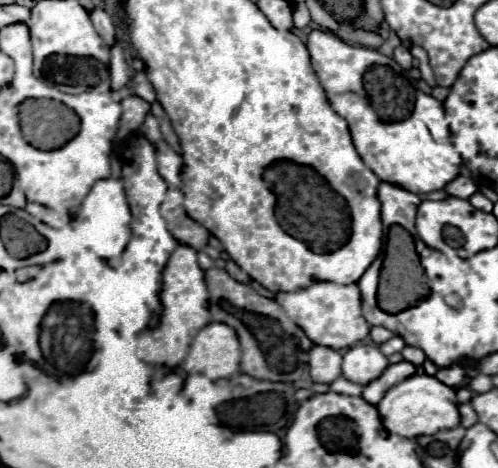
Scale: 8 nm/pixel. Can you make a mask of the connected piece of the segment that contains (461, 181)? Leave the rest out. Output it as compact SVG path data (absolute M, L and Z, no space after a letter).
M459 174L455 180L451 180L447 186L445 186L445 192L449 196L457 196L457 198L469 198L471 194L475 194L479 188L477 188L477 182L469 176L463 176Z

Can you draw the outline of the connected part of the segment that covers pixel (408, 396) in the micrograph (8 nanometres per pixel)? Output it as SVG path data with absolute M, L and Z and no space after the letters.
M411 376L395 384L377 406L383 426L397 436L417 438L423 434L437 434L441 430L451 430L459 426L459 402L455 390L439 382L435 376Z

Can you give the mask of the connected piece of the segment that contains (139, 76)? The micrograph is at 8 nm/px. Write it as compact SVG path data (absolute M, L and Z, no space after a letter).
M137 72L133 77L133 90L134 93L149 103L155 101L155 91L153 86L148 81L146 74L142 72Z

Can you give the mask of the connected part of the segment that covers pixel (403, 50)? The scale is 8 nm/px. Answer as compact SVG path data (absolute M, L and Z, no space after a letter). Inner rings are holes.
M401 44L401 46L395 48L393 58L395 58L395 62L399 62L399 66L401 66L403 70L411 70L411 60L413 60L413 56L411 56L411 52L409 52L409 48L407 48L405 44Z

